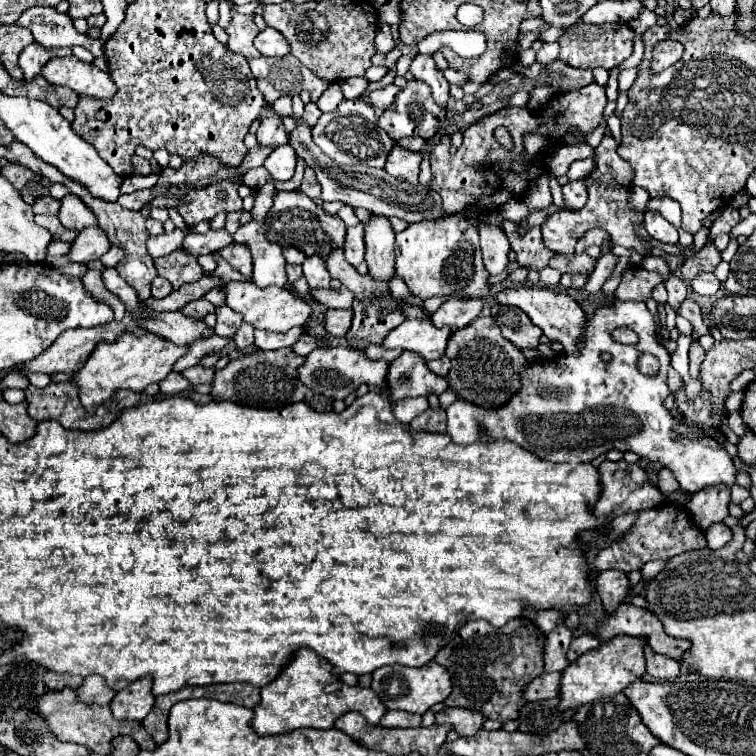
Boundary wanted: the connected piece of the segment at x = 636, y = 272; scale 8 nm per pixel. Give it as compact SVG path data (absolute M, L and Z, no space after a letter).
M628 266L622 272L622 282L614 292L616 300L648 300L652 288L660 284L662 278L656 272L648 272L642 266Z

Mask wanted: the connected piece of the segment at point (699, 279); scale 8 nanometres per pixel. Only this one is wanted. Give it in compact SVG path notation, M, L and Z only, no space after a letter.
M702 274L702 276L696 276L696 278L694 278L692 288L694 288L696 294L714 296L714 294L718 294L718 290L722 288L722 282L720 282L714 274Z

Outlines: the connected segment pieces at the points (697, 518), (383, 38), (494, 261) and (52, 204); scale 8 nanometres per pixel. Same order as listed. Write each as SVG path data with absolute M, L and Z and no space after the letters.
M706 488L706 492L696 492L686 508L692 512L694 522L704 532L710 524L722 522L728 516L730 492L726 488Z
M378 24L376 30L376 52L378 54L388 54L390 52L390 32L386 32L386 24Z
M482 224L480 228L480 244L482 244L482 258L486 264L486 270L492 276L498 276L508 270L508 254L510 254L510 240L508 236L498 228L490 224Z
M42 196L42 200L36 200L36 204L32 208L34 208L34 214L56 216L60 210L60 200L54 200L52 196Z

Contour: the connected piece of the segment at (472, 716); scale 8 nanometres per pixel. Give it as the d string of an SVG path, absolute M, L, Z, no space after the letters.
M444 708L442 712L436 712L434 724L450 724L460 736L474 736L482 722L484 718L478 716L478 712L466 712L466 708Z

